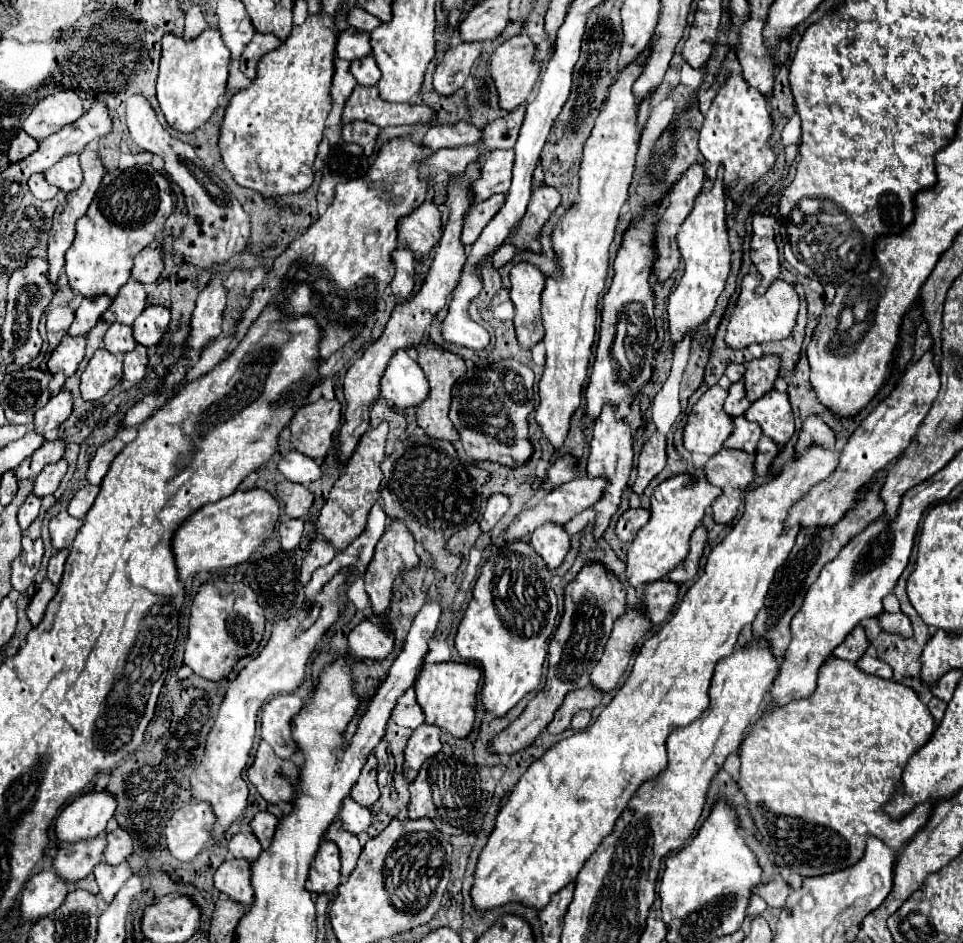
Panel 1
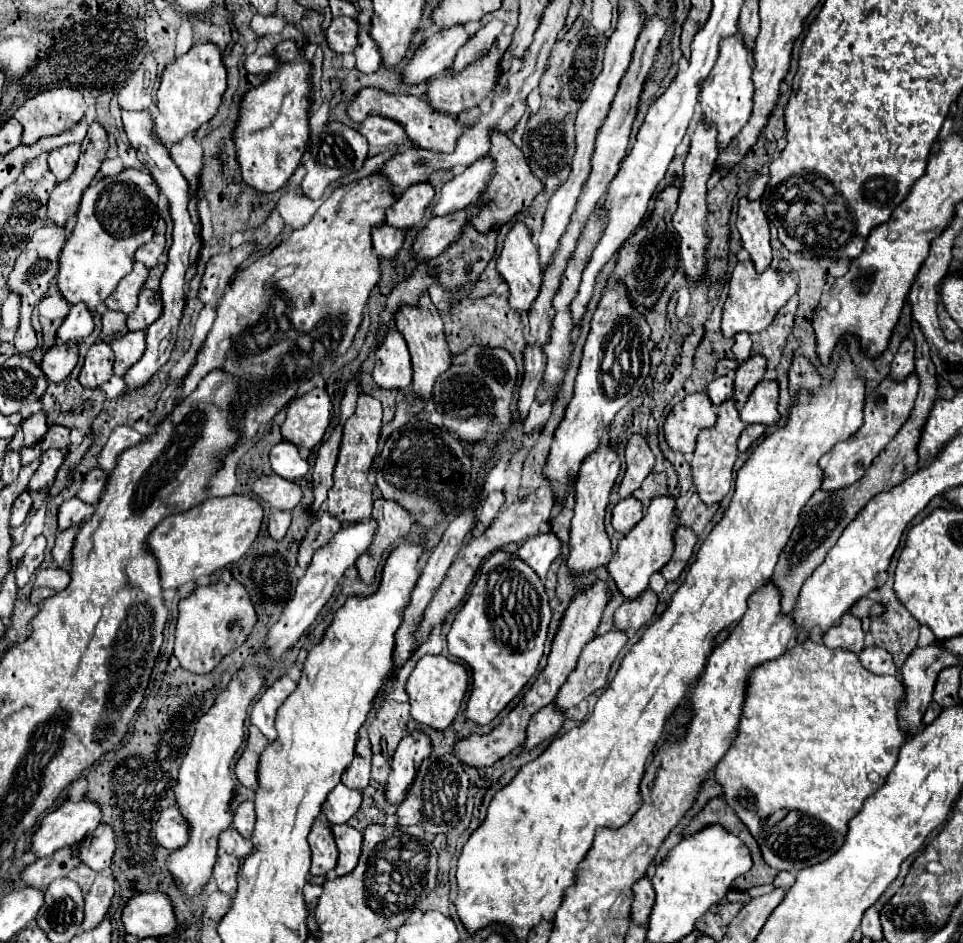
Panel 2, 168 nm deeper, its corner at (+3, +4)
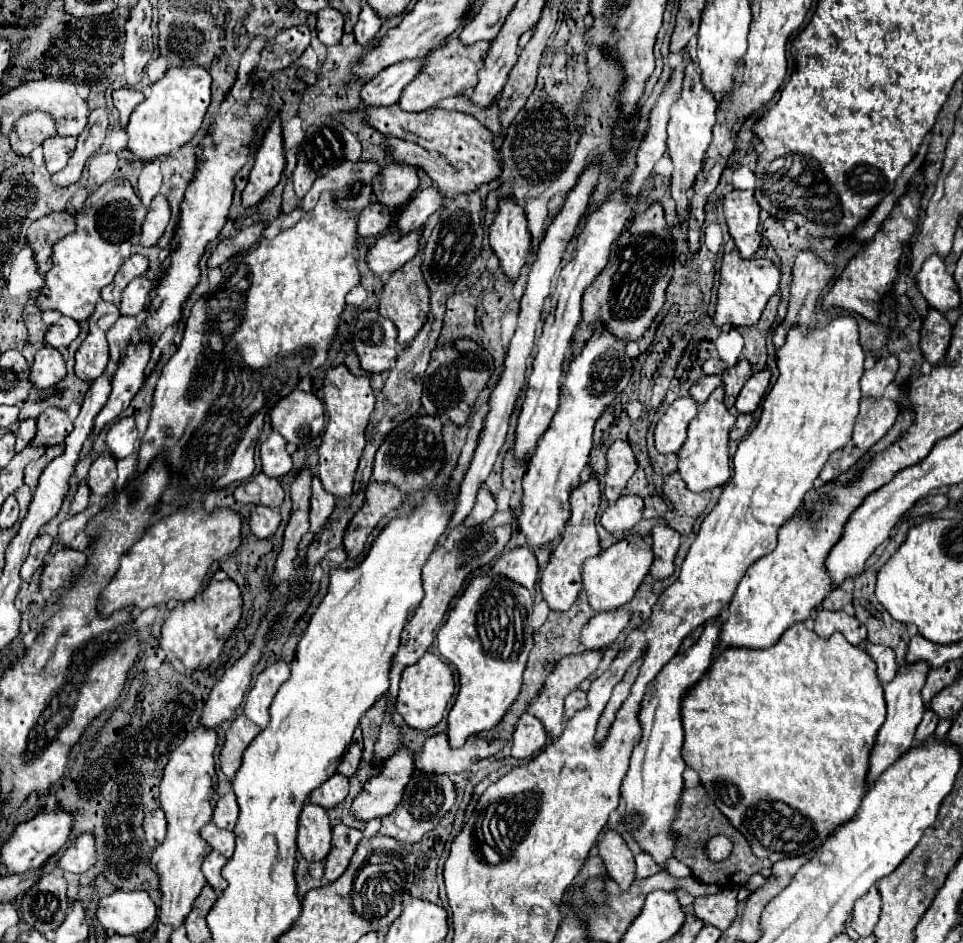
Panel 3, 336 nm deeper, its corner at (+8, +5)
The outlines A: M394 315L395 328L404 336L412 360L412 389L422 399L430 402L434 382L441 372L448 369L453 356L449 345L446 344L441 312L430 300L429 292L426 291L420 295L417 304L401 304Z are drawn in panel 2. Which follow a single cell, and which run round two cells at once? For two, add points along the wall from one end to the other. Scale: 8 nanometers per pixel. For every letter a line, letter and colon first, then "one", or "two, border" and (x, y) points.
A: one

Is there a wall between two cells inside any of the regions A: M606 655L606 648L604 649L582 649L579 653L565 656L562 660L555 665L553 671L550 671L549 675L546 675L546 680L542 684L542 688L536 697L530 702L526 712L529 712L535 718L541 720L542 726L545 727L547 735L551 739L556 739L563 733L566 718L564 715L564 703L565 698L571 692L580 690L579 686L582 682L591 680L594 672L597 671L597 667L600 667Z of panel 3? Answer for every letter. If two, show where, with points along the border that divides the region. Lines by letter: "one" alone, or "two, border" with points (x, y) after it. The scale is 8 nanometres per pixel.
A: one

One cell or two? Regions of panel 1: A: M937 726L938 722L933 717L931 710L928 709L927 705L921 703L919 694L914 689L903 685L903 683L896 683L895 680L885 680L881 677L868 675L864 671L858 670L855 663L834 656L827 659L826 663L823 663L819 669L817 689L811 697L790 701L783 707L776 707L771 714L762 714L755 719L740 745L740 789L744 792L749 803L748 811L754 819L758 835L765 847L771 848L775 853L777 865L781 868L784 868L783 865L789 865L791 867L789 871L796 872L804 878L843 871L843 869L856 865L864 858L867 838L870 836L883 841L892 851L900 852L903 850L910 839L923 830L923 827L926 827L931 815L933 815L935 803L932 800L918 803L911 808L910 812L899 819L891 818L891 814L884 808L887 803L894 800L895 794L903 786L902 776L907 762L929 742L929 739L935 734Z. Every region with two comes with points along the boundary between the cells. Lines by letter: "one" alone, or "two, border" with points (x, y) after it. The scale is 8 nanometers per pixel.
A: one

